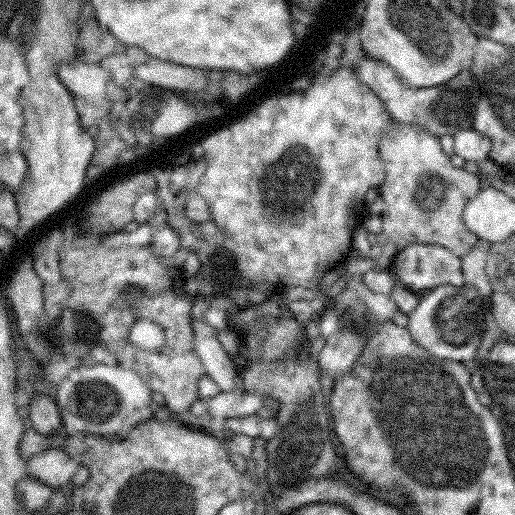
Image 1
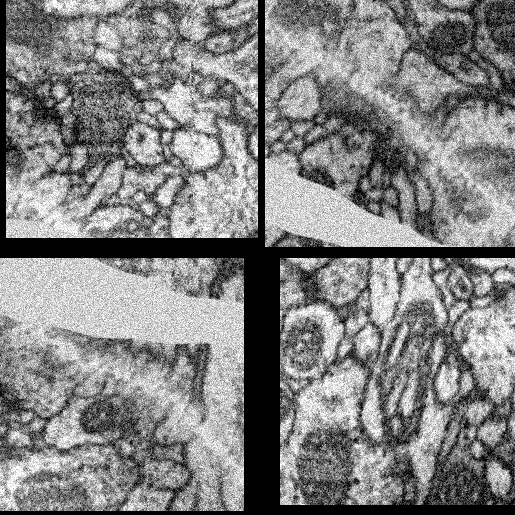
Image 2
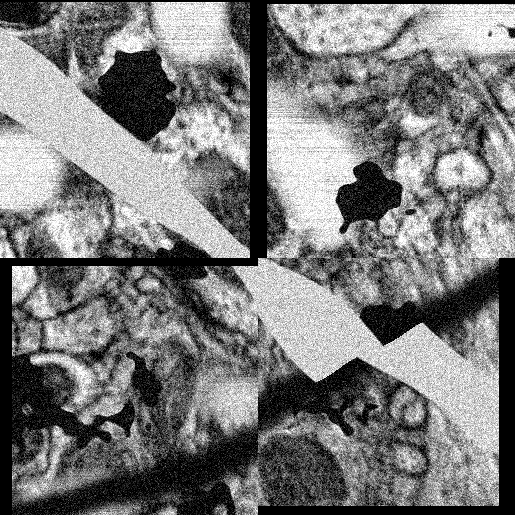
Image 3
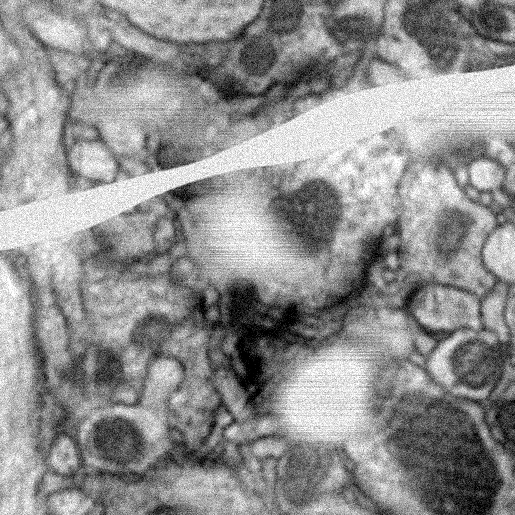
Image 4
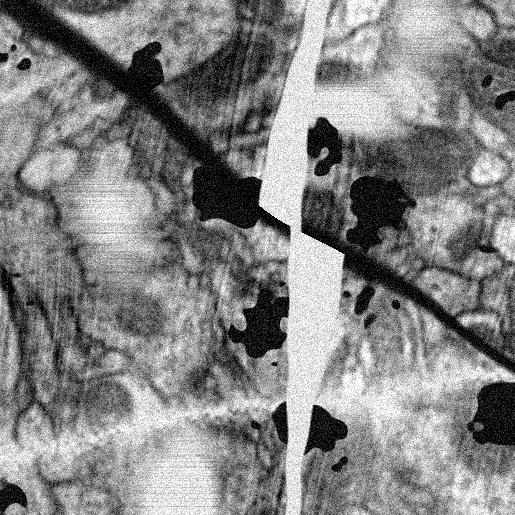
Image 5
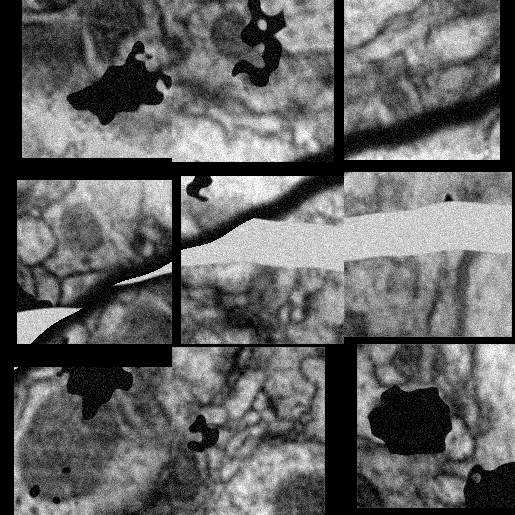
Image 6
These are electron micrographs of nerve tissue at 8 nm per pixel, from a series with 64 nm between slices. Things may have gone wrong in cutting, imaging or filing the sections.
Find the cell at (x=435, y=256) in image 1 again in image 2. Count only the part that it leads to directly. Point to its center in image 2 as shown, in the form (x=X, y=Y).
(x=343, y=278)

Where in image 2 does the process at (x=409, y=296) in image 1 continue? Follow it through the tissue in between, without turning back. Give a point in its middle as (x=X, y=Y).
(x=354, y=322)

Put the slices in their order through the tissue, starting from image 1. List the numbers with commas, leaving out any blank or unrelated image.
1, 4, 6, 3, 5, 2

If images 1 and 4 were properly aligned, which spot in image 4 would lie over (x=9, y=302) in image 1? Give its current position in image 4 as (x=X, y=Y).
(x=35, y=341)

